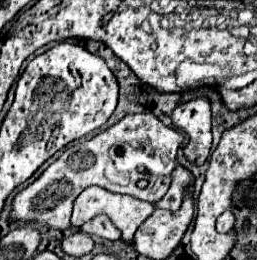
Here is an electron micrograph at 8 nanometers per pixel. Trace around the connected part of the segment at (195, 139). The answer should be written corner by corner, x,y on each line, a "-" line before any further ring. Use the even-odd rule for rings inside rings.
195,98
191,102
181,102
173,110
171,118
173,118
173,126
181,128
189,136
189,142
183,148
185,158
191,164
203,164
207,160
207,156
209,156
209,150
211,150
211,110
209,110
209,100
207,98

